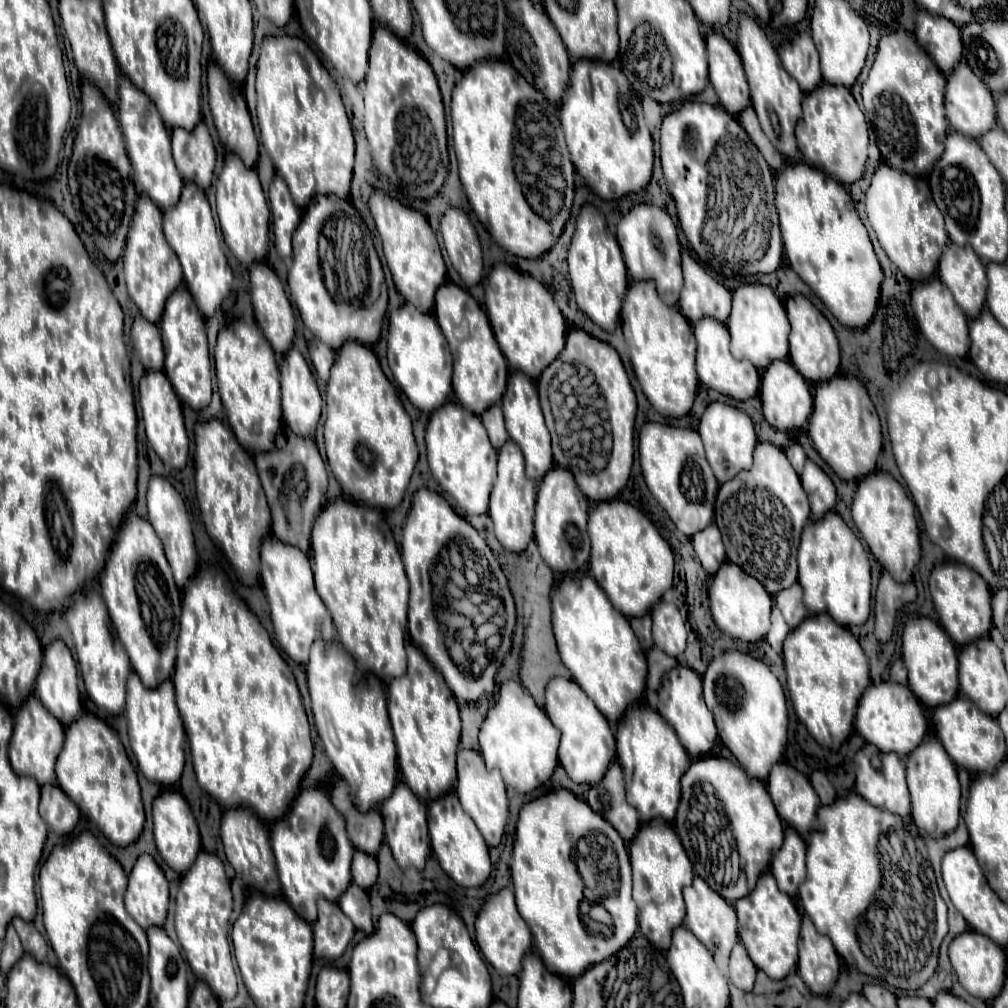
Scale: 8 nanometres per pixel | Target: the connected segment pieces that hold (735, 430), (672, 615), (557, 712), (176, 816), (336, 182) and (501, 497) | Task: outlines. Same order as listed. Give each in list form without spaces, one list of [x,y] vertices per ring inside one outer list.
[[[712,402],[706,406],[706,410],[700,418],[698,432],[704,440],[706,458],[720,484],[726,482],[728,478],[734,478],[740,470],[752,466],[752,452],[758,444],[758,436],[756,436],[752,418],[744,410],[740,410],[728,402]]]
[[[658,600],[652,608],[652,622],[654,622],[652,626],[654,644],[668,656],[680,658],[686,648],[686,636],[688,636],[680,610],[670,602]]]
[[[566,678],[550,680],[546,688],[544,710],[554,722],[554,726],[562,730],[558,758],[560,764],[566,768],[568,776],[578,784],[598,782],[604,776],[604,770],[610,766],[610,762],[616,760],[616,738],[606,716],[594,706],[594,702],[574,680],[566,680]]]
[[[164,790],[152,806],[152,816],[154,816],[154,840],[158,846],[160,856],[166,860],[166,864],[176,870],[178,874],[184,874],[188,866],[196,860],[196,854],[200,850],[200,832],[196,826],[196,818],[184,800],[184,796],[176,790]]]
[[[266,36],[262,42],[256,72],[256,110],[260,122],[262,142],[272,156],[276,172],[286,180],[292,198],[298,208],[308,206],[314,194],[336,194],[346,198],[350,192],[352,166],[355,160],[355,141],[346,106],[342,102],[340,86],[330,76],[330,72],[320,64],[314,50],[306,46],[300,38],[278,38]]]
[[[508,440],[498,450],[498,478],[494,482],[490,494],[490,510],[488,516],[494,522],[496,538],[510,552],[524,552],[528,542],[534,536],[534,506],[536,506],[536,484],[524,472],[524,456],[520,454],[520,446]]]

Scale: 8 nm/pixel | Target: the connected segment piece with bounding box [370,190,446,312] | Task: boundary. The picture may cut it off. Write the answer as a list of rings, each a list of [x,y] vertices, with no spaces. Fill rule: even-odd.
[[[384,190],[372,192],[370,212],[374,216],[378,234],[382,238],[384,256],[386,256],[388,268],[392,272],[392,278],[396,282],[396,288],[418,310],[430,312],[432,302],[434,302],[434,294],[436,294],[438,286],[444,284],[446,266],[444,266],[440,244],[436,240],[436,234],[428,222],[428,218],[422,212],[418,212],[410,206],[404,206],[402,202],[398,202],[390,194],[386,194]]]

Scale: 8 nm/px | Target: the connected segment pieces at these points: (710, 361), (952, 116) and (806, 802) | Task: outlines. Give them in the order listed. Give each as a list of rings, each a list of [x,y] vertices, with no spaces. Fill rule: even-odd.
[[[704,316],[694,324],[694,334],[698,340],[696,354],[696,372],[704,386],[718,390],[724,396],[732,396],[736,400],[746,400],[758,392],[760,374],[756,366],[748,360],[736,360],[730,352],[730,332],[724,322],[718,322],[712,316]]]
[[[960,60],[954,66],[952,74],[946,76],[946,80],[946,116],[950,120],[950,126],[962,134],[968,134],[970,138],[980,138],[996,124],[996,108],[990,88],[982,82],[980,76],[972,72],[966,60]]]
[[[778,762],[770,770],[766,788],[780,818],[786,820],[792,828],[796,828],[800,834],[816,828],[820,798],[802,772],[786,762]]]

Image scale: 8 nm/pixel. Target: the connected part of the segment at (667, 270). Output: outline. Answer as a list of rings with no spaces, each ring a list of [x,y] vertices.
[[[638,204],[626,216],[620,218],[616,226],[616,238],[622,248],[630,278],[632,280],[640,280],[640,278],[656,280],[660,298],[664,298],[664,302],[668,302],[670,306],[676,306],[680,290],[684,286],[684,276],[682,276],[682,264],[680,264],[678,232],[676,232],[676,226],[670,214],[658,206]]]

